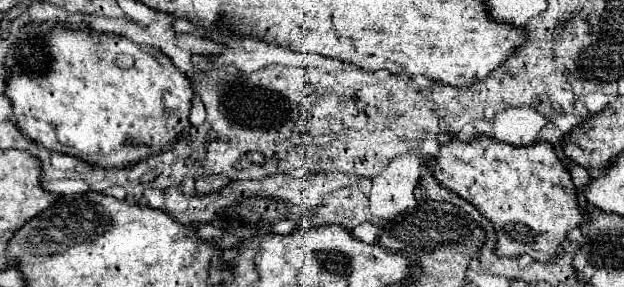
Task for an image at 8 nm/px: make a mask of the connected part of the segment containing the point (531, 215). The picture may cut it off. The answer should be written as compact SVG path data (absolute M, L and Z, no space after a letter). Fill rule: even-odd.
M453 138L449 144L443 144L441 152L431 164L433 176L437 182L465 200L473 202L483 216L487 216L497 230L497 248L499 256L521 256L529 254L537 262L551 262L559 256L561 244L567 240L567 234L573 228L579 228L591 220L591 214L581 208L577 198L577 188L571 180L569 168L559 160L555 148L549 142L537 142L533 146L511 146L495 138L479 138L475 142L461 142Z

